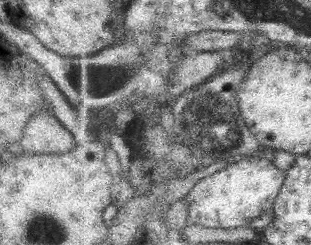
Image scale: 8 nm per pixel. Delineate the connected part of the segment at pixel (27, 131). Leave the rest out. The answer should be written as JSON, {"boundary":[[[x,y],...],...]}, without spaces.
{"boundary":[[[44,110],[26,121],[18,141],[24,153],[64,154],[74,148],[75,139],[55,119],[51,111]]]}

